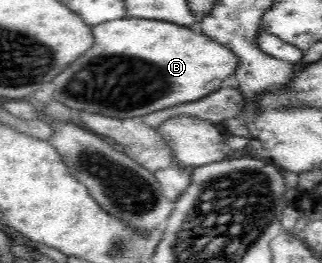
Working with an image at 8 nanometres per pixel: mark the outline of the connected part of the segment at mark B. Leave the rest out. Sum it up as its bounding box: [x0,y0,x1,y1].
[53,17,237,120]

